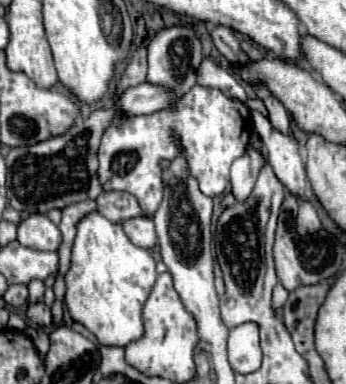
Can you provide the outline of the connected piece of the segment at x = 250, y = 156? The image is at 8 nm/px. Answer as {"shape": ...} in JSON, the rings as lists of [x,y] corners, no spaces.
{"shape":[[[248,145],[244,155],[240,155],[234,163],[232,163],[232,193],[236,197],[236,201],[244,201],[252,189],[254,189],[254,183],[258,179],[258,173],[260,169],[266,165],[264,163],[264,155],[262,151],[258,151],[256,147]]]}

